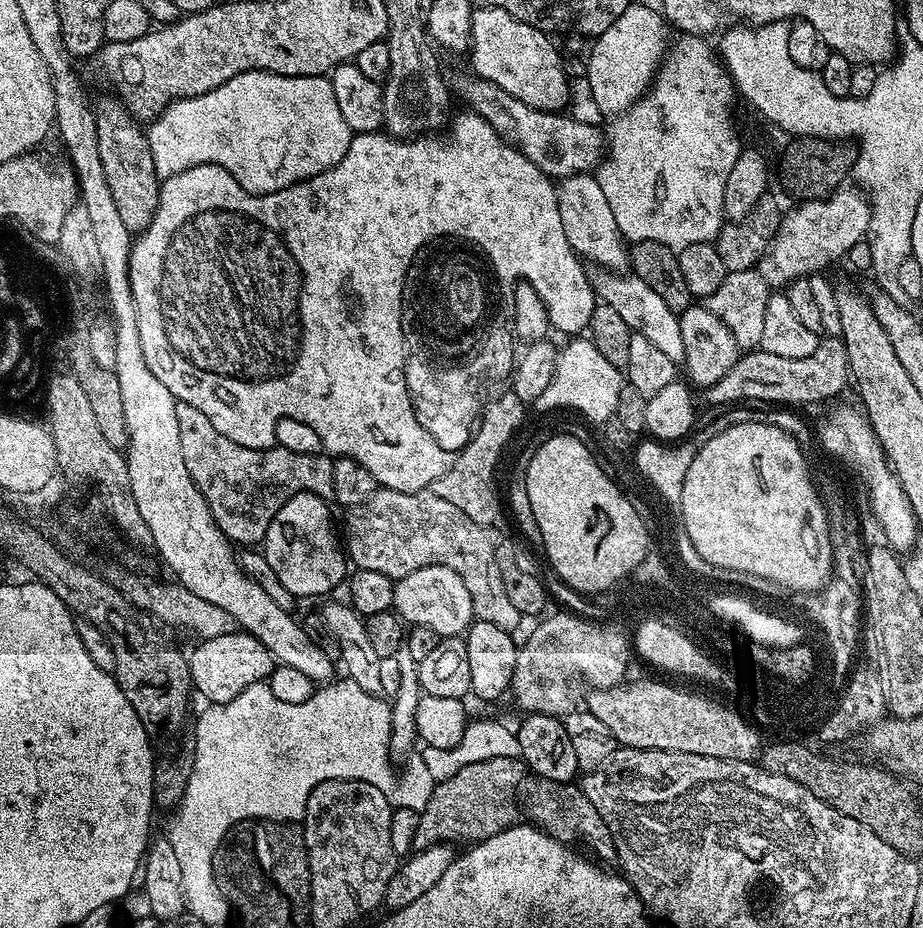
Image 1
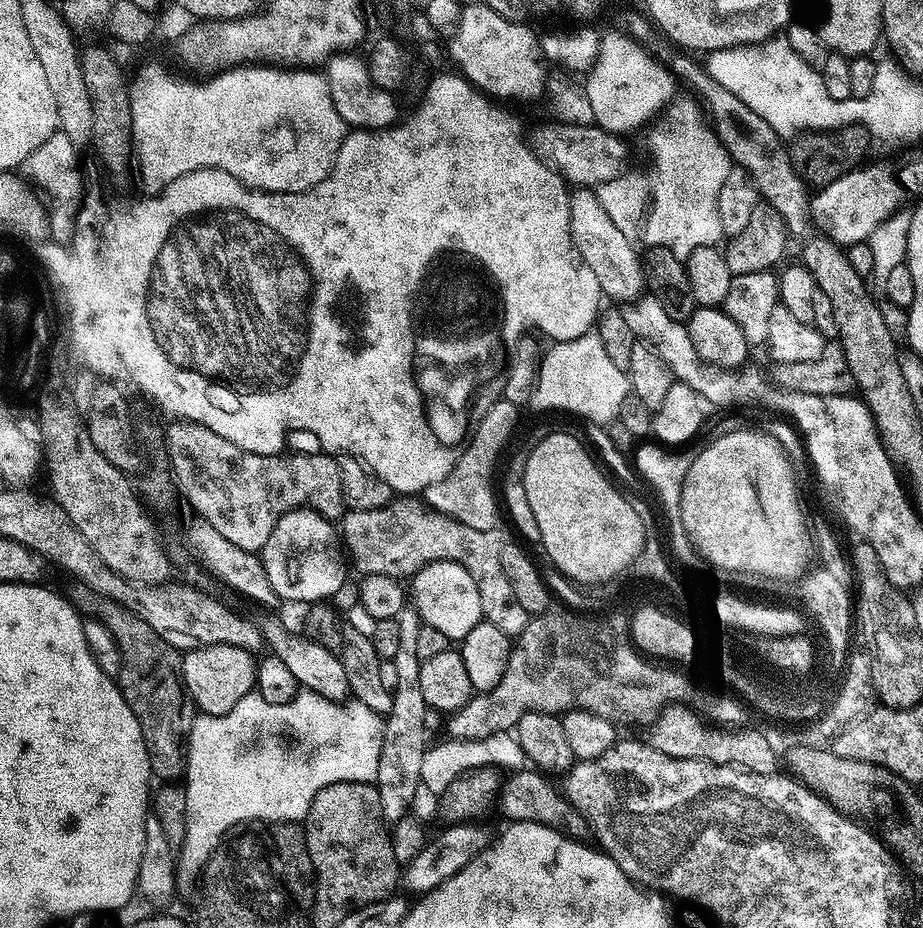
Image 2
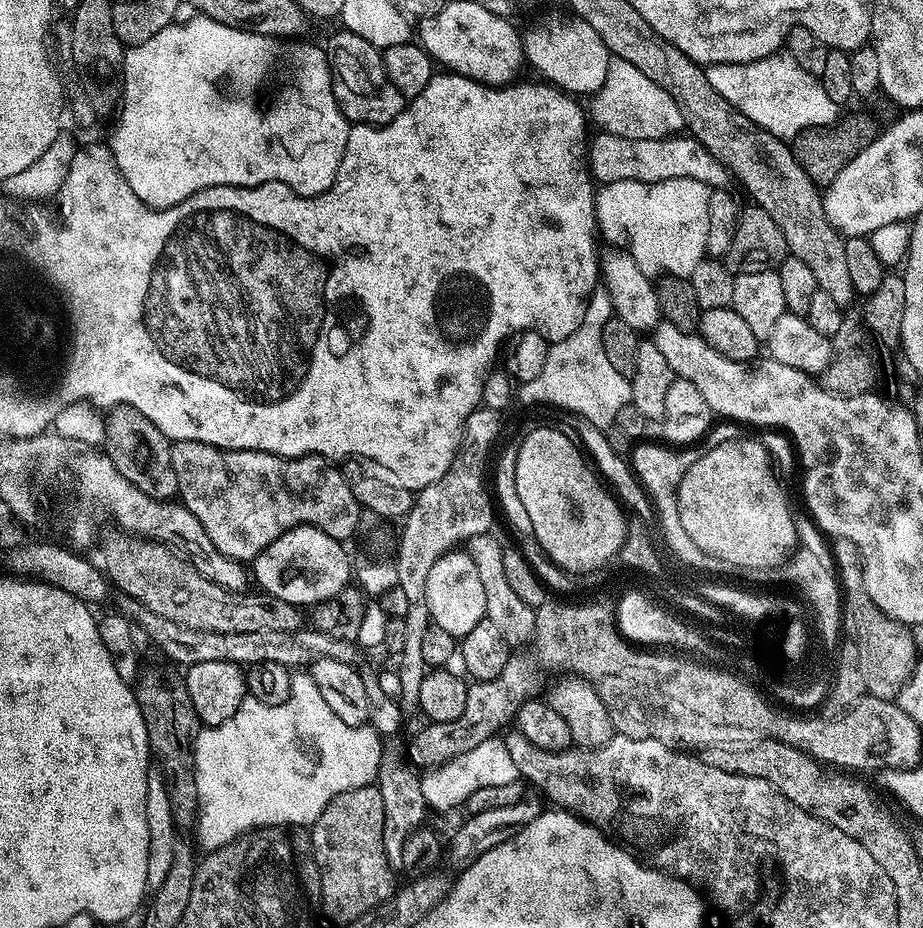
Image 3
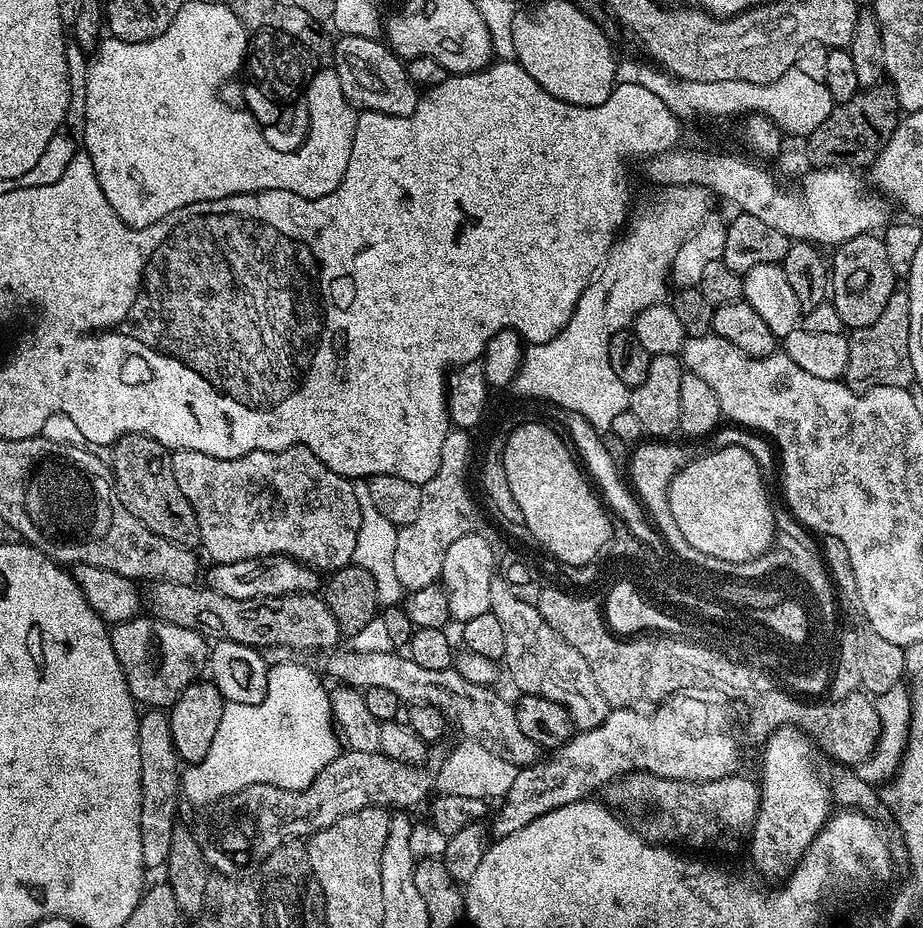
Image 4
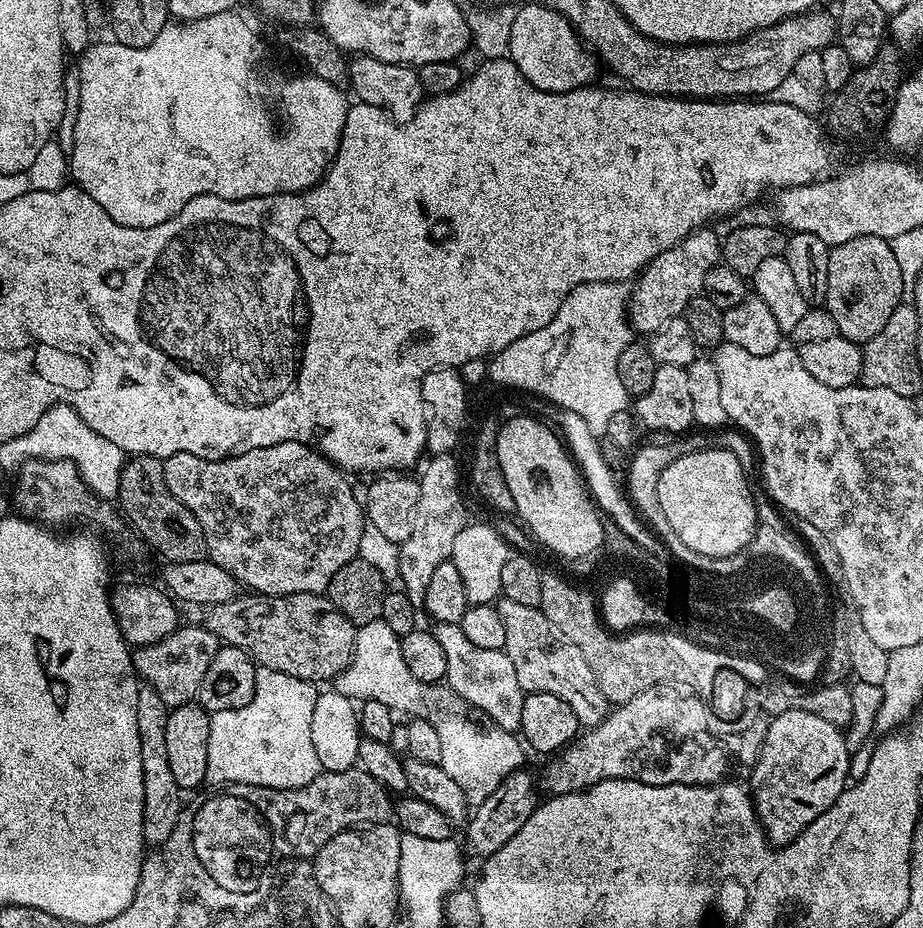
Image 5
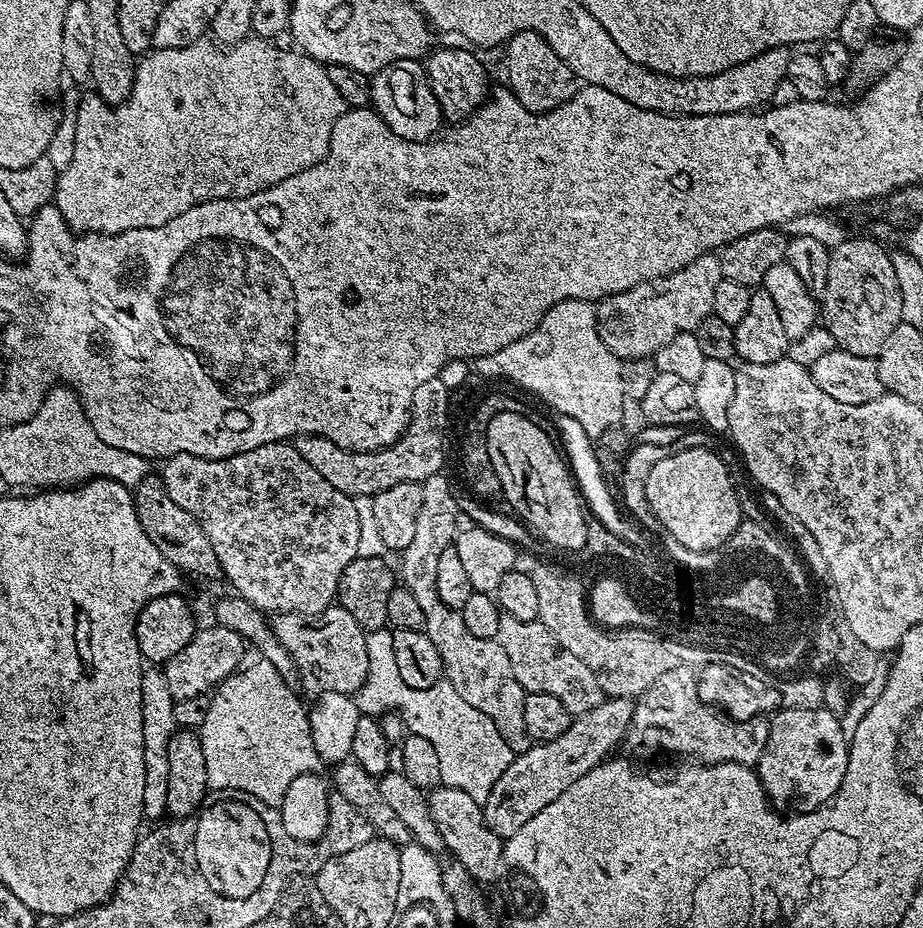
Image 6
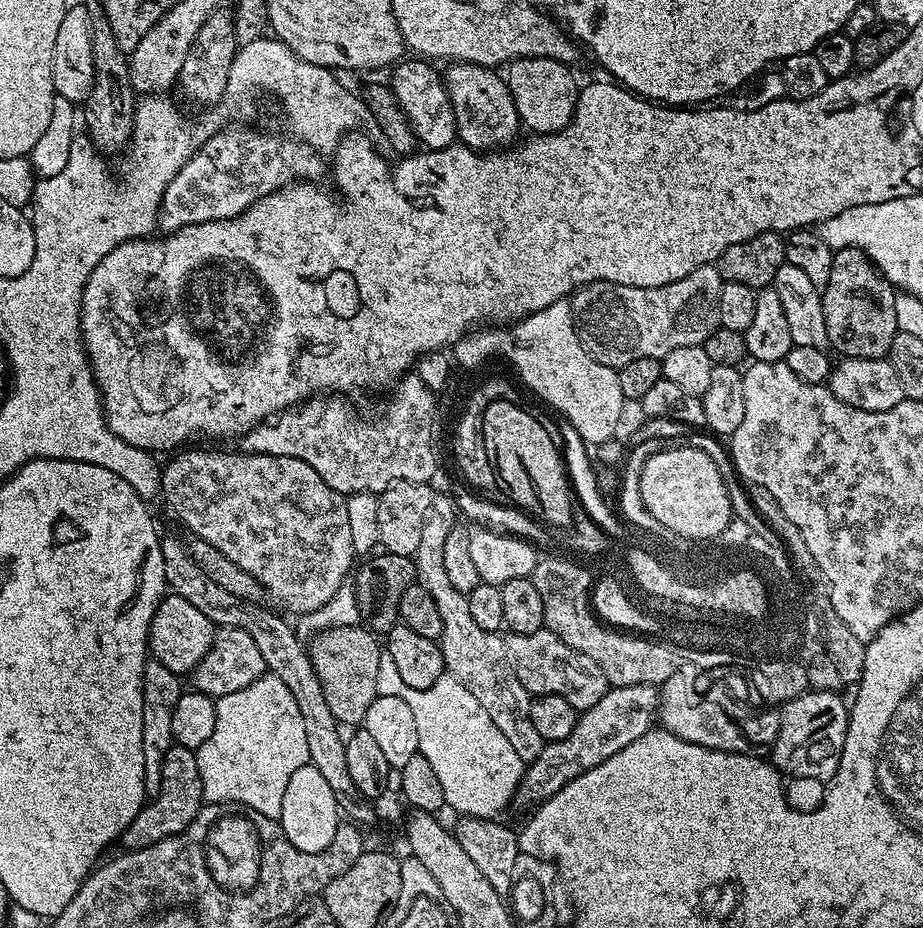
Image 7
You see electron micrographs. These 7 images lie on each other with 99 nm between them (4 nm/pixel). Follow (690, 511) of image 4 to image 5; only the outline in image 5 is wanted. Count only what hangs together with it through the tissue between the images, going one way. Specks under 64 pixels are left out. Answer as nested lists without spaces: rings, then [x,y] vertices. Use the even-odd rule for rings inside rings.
[[[707,446],[701,450],[693,450],[682,458],[670,462],[666,470],[658,478],[658,506],[662,506],[662,514],[666,514],[666,522],[674,529],[674,534],[690,546],[698,554],[708,555],[710,559],[726,559],[730,554],[741,551],[746,542],[754,539],[757,531],[756,501],[752,496],[752,488],[748,485],[745,465],[740,464],[735,454],[726,449]]]

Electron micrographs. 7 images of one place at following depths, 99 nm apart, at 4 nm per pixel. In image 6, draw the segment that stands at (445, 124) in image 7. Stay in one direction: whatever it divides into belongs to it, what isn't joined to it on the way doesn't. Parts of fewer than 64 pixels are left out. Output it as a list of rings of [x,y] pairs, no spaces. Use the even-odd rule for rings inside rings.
[[[419,59],[399,60],[373,73],[370,76],[370,100],[380,119],[401,140],[427,141],[433,135],[431,132],[442,124],[434,90],[430,90],[430,82]]]

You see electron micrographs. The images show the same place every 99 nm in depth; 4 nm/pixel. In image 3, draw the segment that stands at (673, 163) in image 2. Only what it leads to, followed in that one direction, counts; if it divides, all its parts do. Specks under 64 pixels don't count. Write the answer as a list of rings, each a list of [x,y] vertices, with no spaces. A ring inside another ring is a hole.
[[[674,178],[657,184],[610,182],[597,193],[596,222],[603,243],[605,240],[624,248],[620,250],[626,250],[642,274],[649,278],[688,278],[694,266],[706,256],[710,189],[690,178]]]

